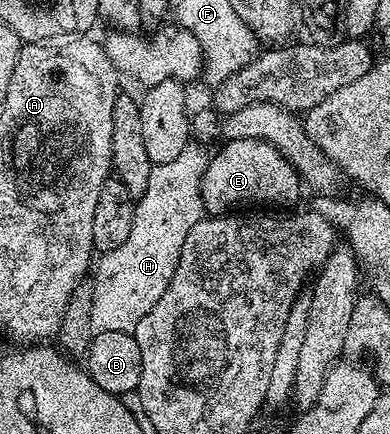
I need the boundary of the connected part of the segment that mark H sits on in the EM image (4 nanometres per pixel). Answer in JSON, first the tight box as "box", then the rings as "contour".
{"box":[91,144,211,333],"contour":[[[190,144],[175,156],[175,160],[167,160],[167,164],[154,166],[151,180],[147,180],[147,188],[136,199],[131,220],[131,232],[127,240],[114,251],[102,253],[96,259],[95,269],[91,274],[94,286],[94,300],[92,301],[91,324],[96,333],[103,332],[132,332],[155,308],[155,300],[167,292],[167,284],[171,284],[171,276],[175,276],[175,268],[179,264],[179,256],[183,252],[183,240],[187,240],[187,232],[195,224],[199,224],[205,214],[205,205],[201,199],[201,181],[203,172],[207,168],[211,157],[210,151],[204,145]]]}

